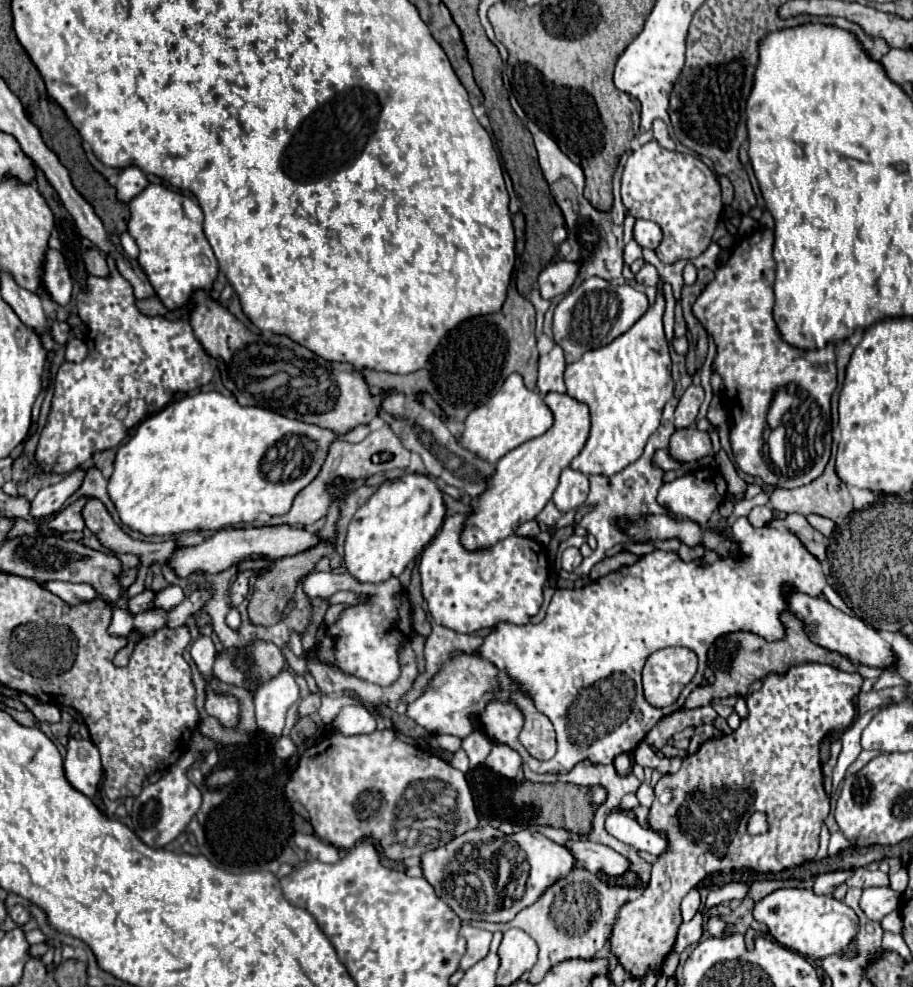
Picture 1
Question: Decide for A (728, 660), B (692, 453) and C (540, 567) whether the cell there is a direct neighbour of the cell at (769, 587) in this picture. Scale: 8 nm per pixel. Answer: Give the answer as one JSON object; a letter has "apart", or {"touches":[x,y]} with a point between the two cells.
{"A":{"touches":[752,632]},"B":"apart","C":{"touches":[508,623]}}

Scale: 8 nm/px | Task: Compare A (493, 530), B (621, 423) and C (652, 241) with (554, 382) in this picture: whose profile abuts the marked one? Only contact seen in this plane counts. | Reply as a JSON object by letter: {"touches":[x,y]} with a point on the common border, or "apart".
{"A":{"touches":[554,392]},"B":{"touches":[563,379]},"C":"apart"}

